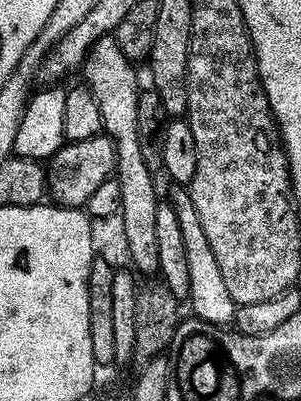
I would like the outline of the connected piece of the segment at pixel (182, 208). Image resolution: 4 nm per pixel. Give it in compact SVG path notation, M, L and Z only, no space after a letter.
M177 187L172 190L171 204L175 215L179 215L179 232L183 235L183 247L187 250L187 272L190 280L188 304L193 304L192 316L199 321L206 321L218 327L225 327L232 322L235 306L231 295L227 292L227 283L219 272L219 263L215 260L215 251L211 251L211 243L207 243L207 234L199 223L199 214L195 211L195 203L191 203L188 188Z

